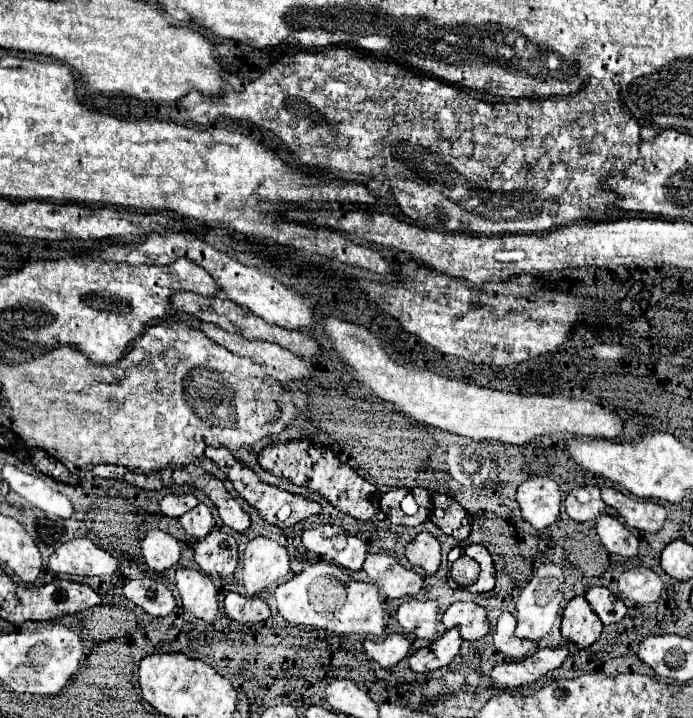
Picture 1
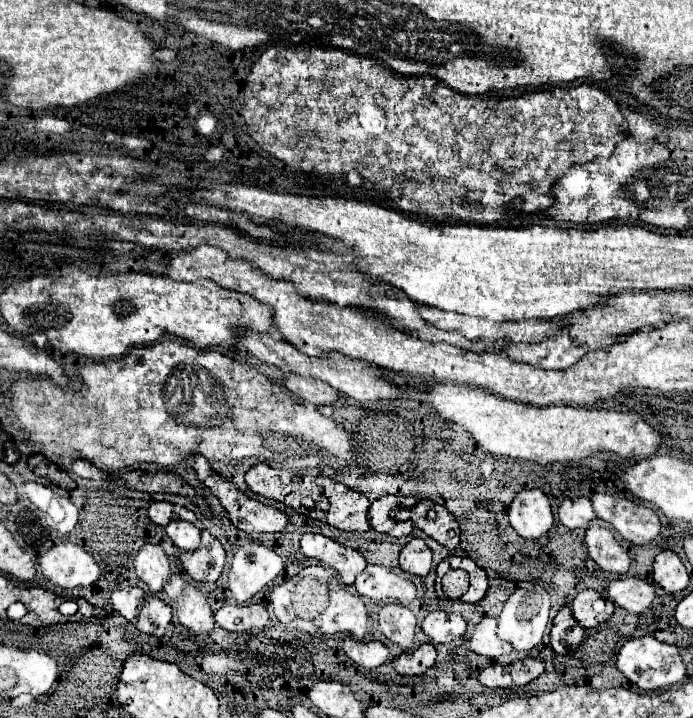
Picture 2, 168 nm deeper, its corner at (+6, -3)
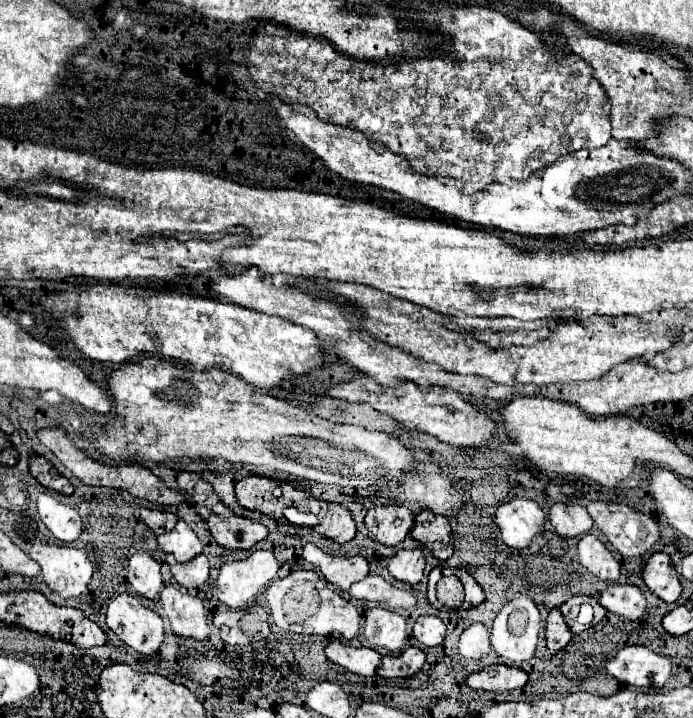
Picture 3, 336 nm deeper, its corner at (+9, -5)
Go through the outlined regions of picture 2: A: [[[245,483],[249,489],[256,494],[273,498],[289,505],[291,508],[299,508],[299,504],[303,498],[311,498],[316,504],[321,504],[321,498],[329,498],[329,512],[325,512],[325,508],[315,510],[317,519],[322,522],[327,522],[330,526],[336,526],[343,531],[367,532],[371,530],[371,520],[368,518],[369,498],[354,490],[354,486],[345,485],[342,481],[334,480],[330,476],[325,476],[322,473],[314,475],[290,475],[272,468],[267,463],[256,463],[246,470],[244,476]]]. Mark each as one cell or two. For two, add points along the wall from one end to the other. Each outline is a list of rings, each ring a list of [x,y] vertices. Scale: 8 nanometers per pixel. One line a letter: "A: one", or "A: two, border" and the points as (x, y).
A: one

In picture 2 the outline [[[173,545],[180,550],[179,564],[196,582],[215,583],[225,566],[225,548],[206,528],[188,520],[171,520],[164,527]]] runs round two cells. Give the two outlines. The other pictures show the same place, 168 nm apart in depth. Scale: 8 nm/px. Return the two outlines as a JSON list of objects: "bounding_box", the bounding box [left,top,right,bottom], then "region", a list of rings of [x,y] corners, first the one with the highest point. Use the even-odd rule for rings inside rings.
[{"bounding_box":[164,520,202,551],"region":[[[171,520],[164,527],[165,533],[169,536],[173,545],[180,551],[197,550],[200,545],[202,528],[188,520]]]},{"bounding_box":[179,528,225,583],"region":[[[202,528],[199,548],[192,551],[180,551],[179,564],[196,582],[215,583],[221,577],[225,566],[225,548],[215,535]]]}]

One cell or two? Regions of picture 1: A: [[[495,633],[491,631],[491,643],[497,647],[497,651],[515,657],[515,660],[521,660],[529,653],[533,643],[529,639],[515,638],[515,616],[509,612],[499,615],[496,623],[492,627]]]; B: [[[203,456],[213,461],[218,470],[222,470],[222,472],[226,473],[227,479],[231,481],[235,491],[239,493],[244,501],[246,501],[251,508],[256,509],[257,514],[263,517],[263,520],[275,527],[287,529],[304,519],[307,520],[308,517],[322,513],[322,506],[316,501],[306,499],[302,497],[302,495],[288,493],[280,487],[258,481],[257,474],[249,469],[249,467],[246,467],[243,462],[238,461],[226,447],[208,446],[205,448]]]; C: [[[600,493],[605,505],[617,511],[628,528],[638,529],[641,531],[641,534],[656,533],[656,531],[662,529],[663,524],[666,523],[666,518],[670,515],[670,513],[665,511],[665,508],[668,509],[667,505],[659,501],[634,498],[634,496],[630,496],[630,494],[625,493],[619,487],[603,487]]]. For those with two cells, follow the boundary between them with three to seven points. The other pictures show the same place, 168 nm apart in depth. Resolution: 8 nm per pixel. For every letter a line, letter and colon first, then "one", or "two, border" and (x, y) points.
A: one
B: one
C: one

